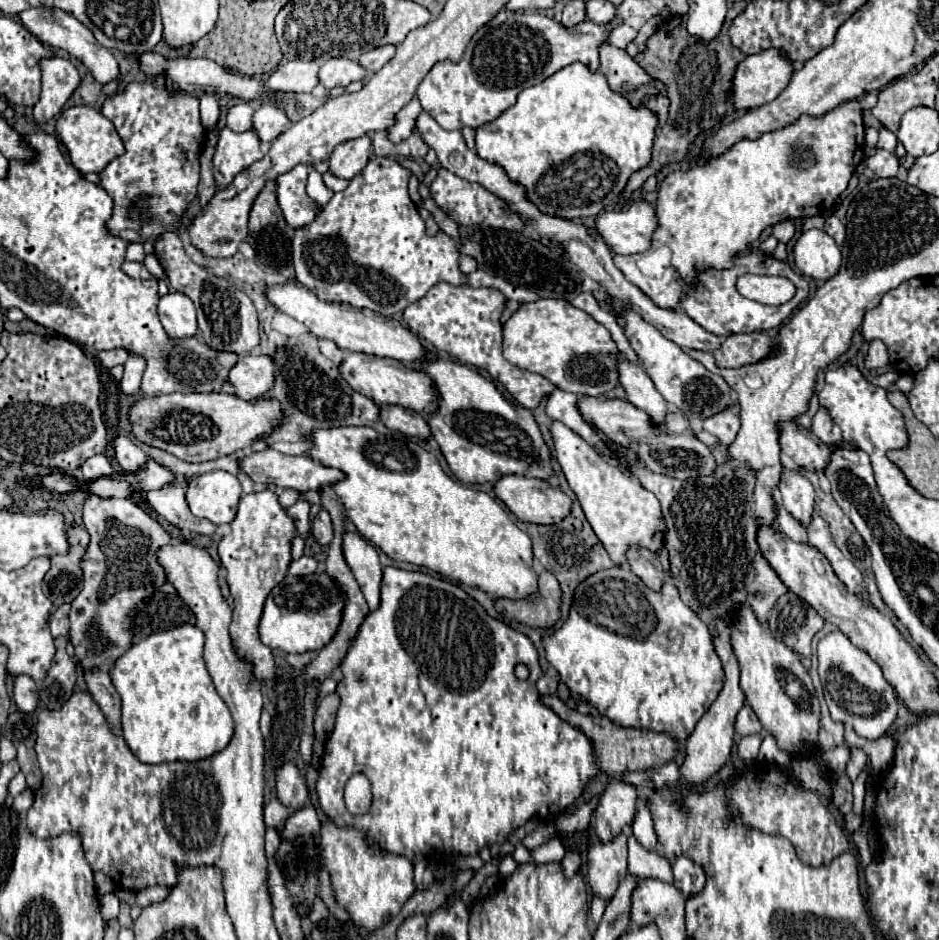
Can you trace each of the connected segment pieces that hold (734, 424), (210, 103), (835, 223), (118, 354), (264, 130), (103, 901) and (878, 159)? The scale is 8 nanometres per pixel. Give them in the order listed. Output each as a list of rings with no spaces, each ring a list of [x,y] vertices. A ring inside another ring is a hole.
[[[736,399],[724,411],[720,411],[712,417],[706,417],[704,419],[704,429],[708,433],[716,435],[720,439],[720,443],[730,445],[740,431],[740,405],[736,403]]]
[[[204,93],[200,97],[200,117],[204,119],[204,129],[210,131],[216,127],[218,117],[220,117],[220,107],[218,107],[218,97],[212,93]]]
[[[830,215],[830,217],[826,219],[824,231],[826,231],[830,237],[834,237],[834,241],[836,241],[838,245],[842,245],[842,243],[844,243],[844,235],[846,235],[846,229],[844,229],[842,221],[840,221],[836,215]]]
[[[110,349],[110,351],[98,351],[98,359],[102,361],[104,367],[114,367],[120,365],[128,359],[128,351],[126,349]]]
[[[262,103],[256,109],[254,117],[252,117],[252,129],[258,133],[258,137],[260,137],[262,143],[274,141],[288,127],[290,127],[288,117],[284,115],[284,111],[280,111],[272,103]]]
[[[108,893],[108,895],[102,895],[100,897],[100,907],[102,907],[104,921],[110,921],[110,919],[116,919],[118,917],[120,901],[118,901],[118,897],[114,893]]]
[[[878,151],[874,157],[868,157],[864,159],[866,167],[872,169],[876,173],[876,177],[880,179],[892,179],[898,175],[900,171],[900,163],[898,163],[898,157],[894,153],[888,153],[888,151]]]

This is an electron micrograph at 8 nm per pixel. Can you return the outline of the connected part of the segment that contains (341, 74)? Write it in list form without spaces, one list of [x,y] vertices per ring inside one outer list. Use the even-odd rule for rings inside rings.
[[[336,57],[336,59],[328,59],[320,67],[318,79],[326,89],[334,89],[338,85],[346,87],[354,81],[360,81],[360,79],[364,79],[364,75],[366,75],[366,71],[358,63],[354,63],[346,57]]]

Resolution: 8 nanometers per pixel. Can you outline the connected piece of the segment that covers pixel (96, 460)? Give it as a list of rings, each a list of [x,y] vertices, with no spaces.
[[[94,455],[92,459],[86,459],[84,465],[80,467],[80,471],[82,471],[82,479],[86,483],[92,483],[100,477],[112,477],[114,475],[114,469],[112,469],[106,455]]]

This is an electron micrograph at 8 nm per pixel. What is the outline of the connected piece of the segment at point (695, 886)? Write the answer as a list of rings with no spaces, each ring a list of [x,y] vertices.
[[[680,855],[672,863],[674,871],[674,887],[684,893],[684,897],[694,897],[706,887],[706,873],[704,869],[692,861],[688,855]]]

